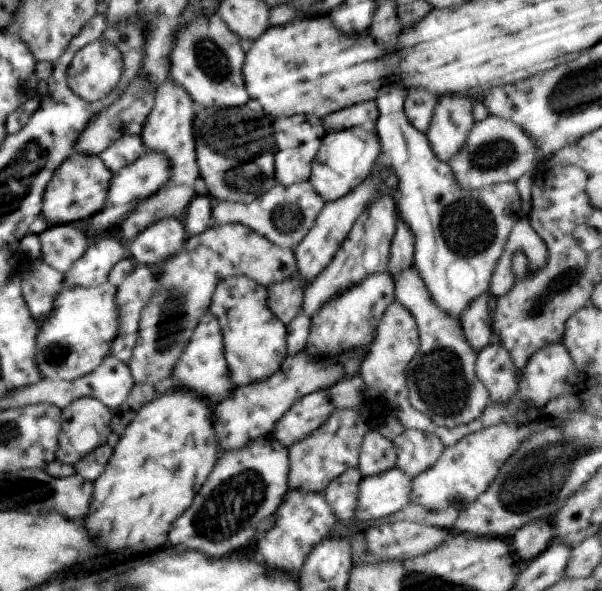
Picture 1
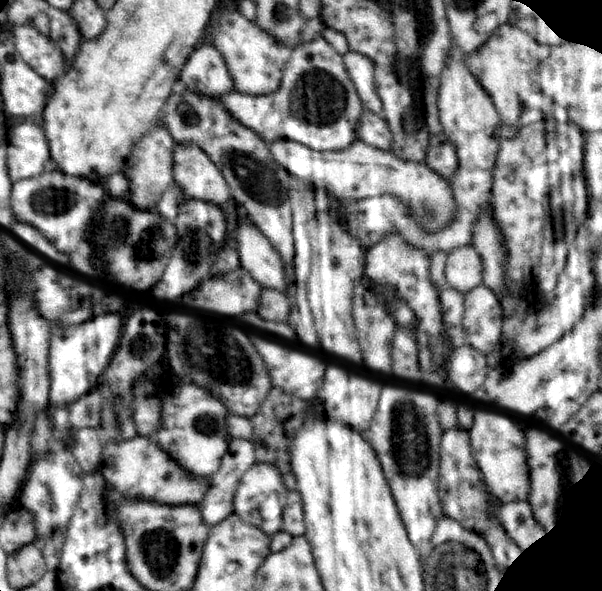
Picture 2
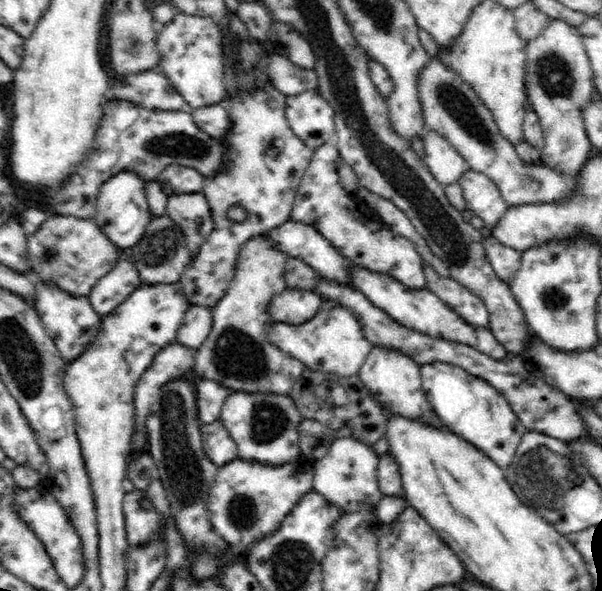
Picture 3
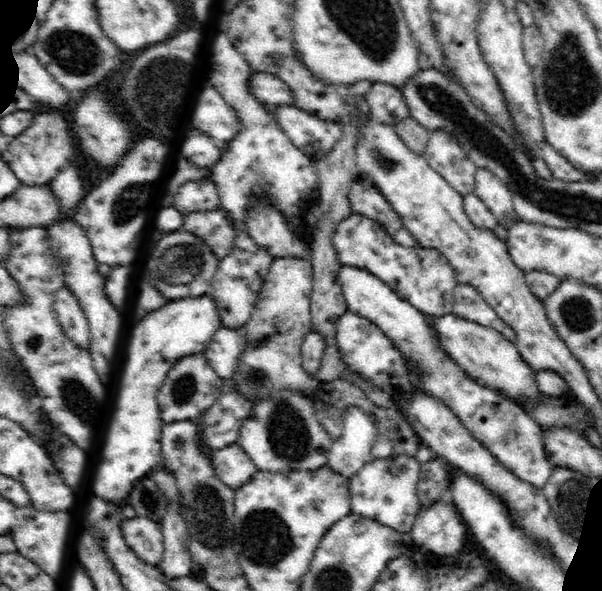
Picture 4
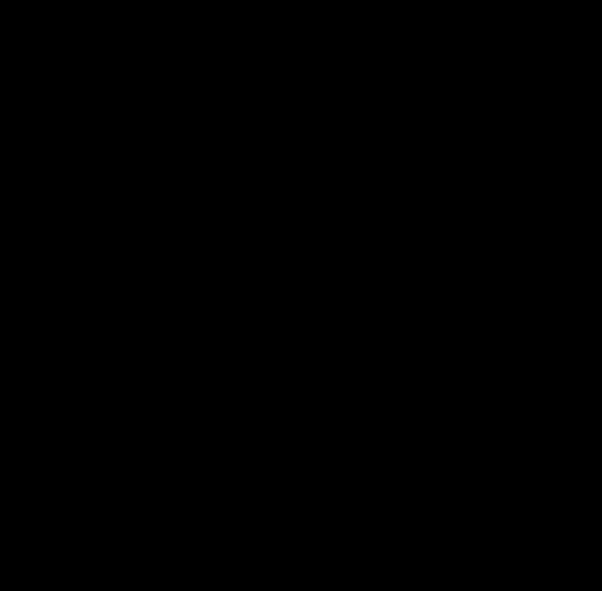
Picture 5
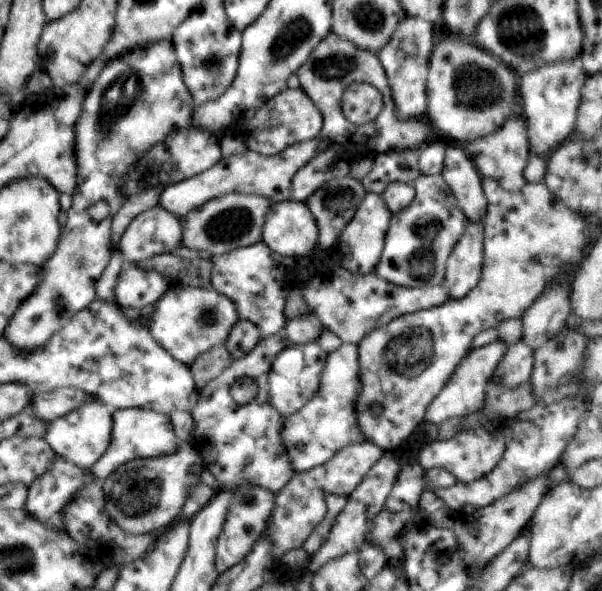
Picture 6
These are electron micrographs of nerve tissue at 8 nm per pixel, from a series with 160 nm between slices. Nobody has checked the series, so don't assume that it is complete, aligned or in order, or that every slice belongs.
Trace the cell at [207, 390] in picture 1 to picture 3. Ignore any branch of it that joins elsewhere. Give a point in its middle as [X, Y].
[333, 341]

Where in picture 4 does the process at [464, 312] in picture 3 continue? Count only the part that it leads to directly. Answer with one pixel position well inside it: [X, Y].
[469, 304]

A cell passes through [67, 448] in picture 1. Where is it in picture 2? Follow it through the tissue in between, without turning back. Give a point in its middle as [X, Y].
[261, 497]

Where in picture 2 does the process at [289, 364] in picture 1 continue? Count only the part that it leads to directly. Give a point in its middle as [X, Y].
[352, 386]

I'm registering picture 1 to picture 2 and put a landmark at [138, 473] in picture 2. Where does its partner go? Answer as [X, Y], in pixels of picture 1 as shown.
[44, 316]

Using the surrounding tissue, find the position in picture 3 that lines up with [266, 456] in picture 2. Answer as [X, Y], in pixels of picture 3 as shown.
[333, 453]

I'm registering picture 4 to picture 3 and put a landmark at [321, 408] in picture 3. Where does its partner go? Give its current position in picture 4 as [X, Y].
[344, 439]

